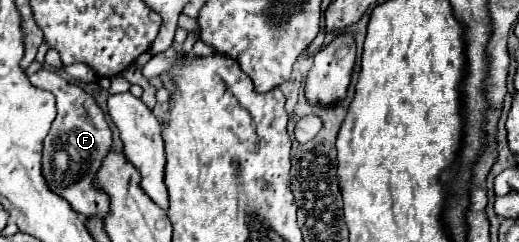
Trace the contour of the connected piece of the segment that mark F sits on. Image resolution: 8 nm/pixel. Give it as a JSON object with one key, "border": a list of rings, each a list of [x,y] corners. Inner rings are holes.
{"border":[[[40,68],[36,74],[30,76],[30,82],[36,88],[52,92],[56,96],[58,108],[58,116],[44,140],[42,152],[42,174],[46,178],[46,184],[54,194],[64,198],[82,218],[104,220],[108,216],[110,198],[102,188],[96,188],[94,182],[104,158],[110,154],[112,148],[112,132],[106,124],[104,112],[90,94],[86,94],[80,86],[66,82],[58,72],[50,68]]]}

